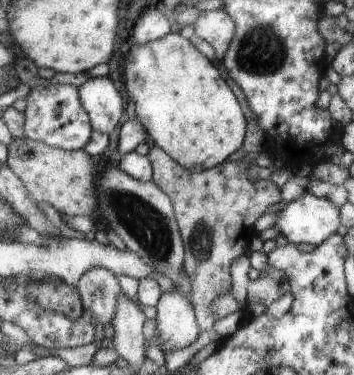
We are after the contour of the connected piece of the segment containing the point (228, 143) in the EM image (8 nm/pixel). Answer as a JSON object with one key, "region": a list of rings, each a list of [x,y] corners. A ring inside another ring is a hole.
{"region":[[[169,33],[147,44],[133,45],[125,58],[125,88],[134,102],[136,116],[141,119],[149,140],[168,153],[177,164],[193,172],[212,169],[226,161],[243,146],[245,116],[241,103],[229,84],[219,76],[219,70],[181,33]]]}

